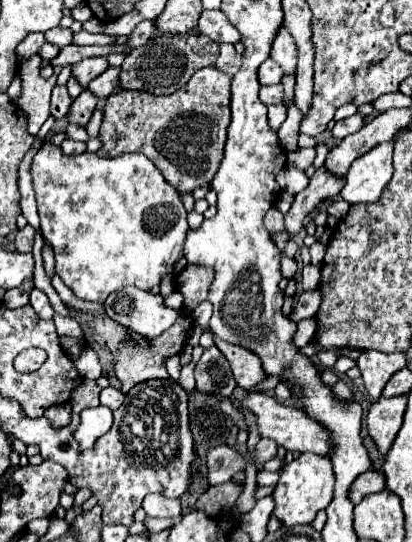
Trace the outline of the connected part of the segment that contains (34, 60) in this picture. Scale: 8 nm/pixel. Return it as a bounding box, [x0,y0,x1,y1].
[18,55,56,135]

